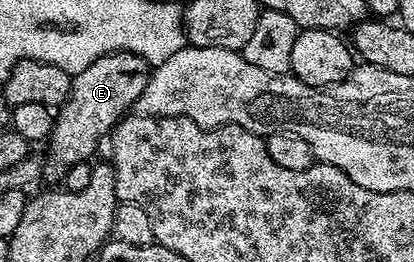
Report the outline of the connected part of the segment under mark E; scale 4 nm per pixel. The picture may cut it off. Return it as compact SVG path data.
M113 52L97 59L88 69L71 79L70 96L55 113L53 132L48 141L51 156L44 160L47 177L61 181L73 164L85 164L98 144L113 131L115 125L134 107L149 80L150 66L131 52Z

